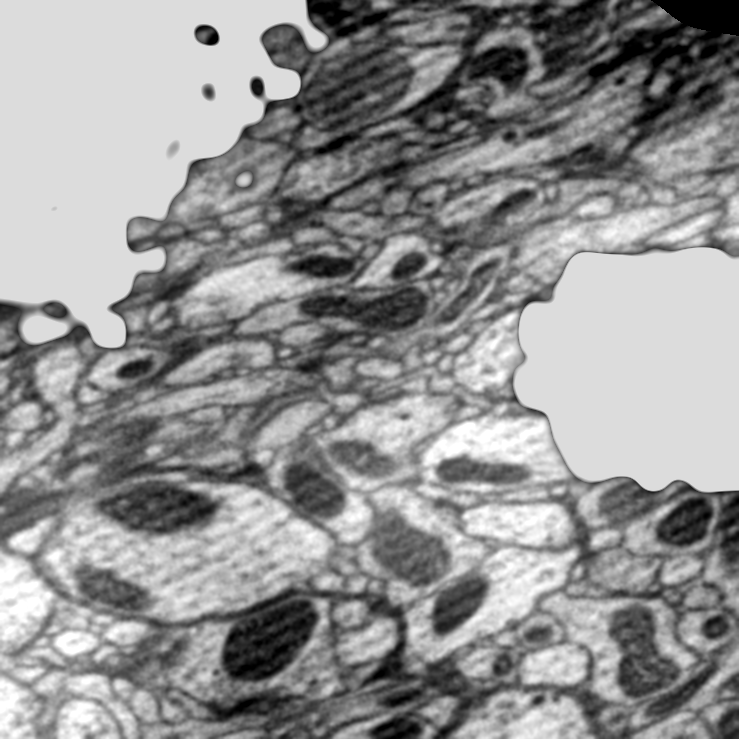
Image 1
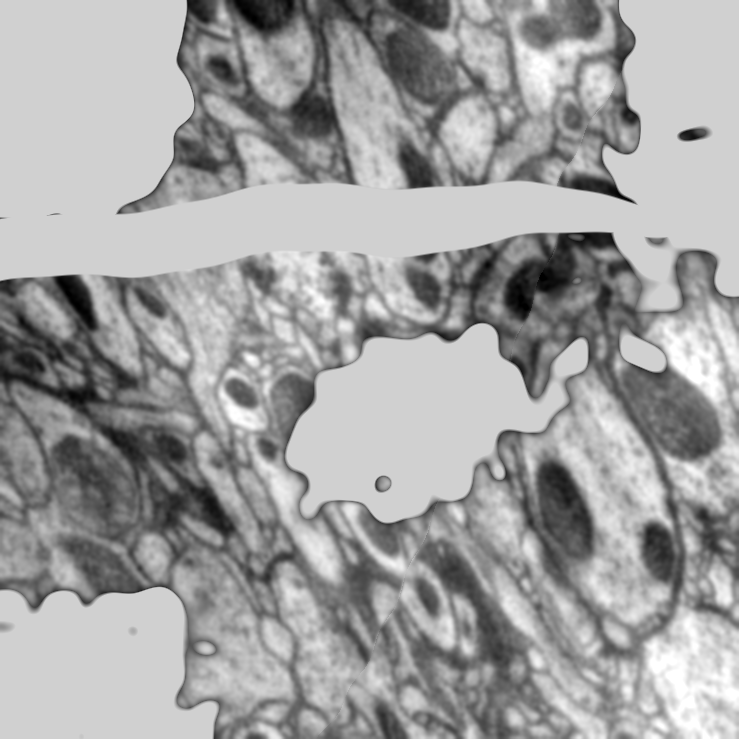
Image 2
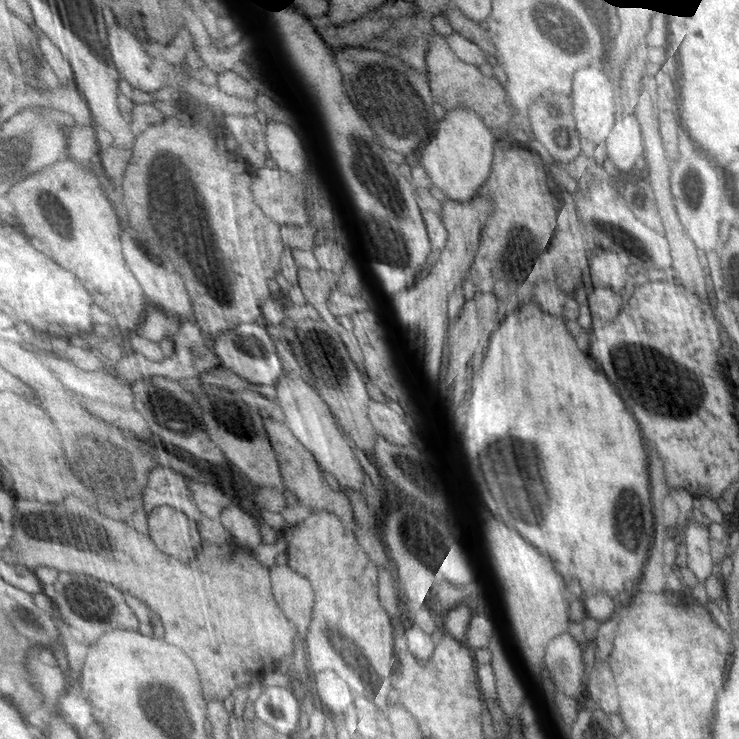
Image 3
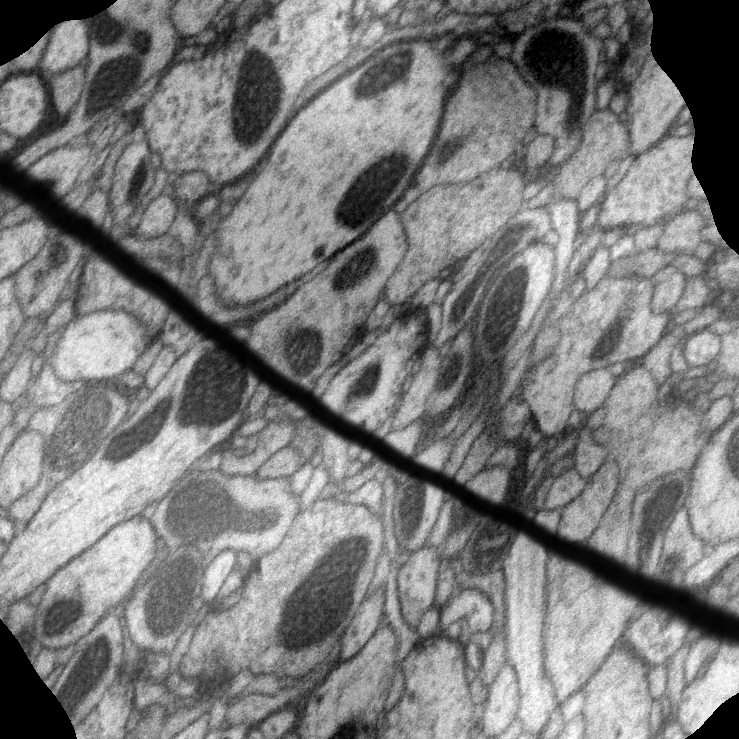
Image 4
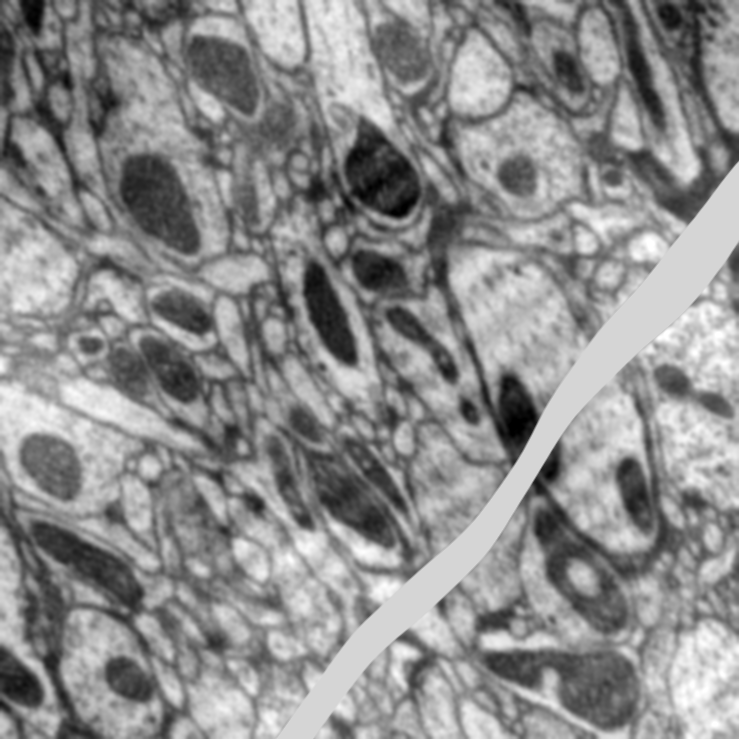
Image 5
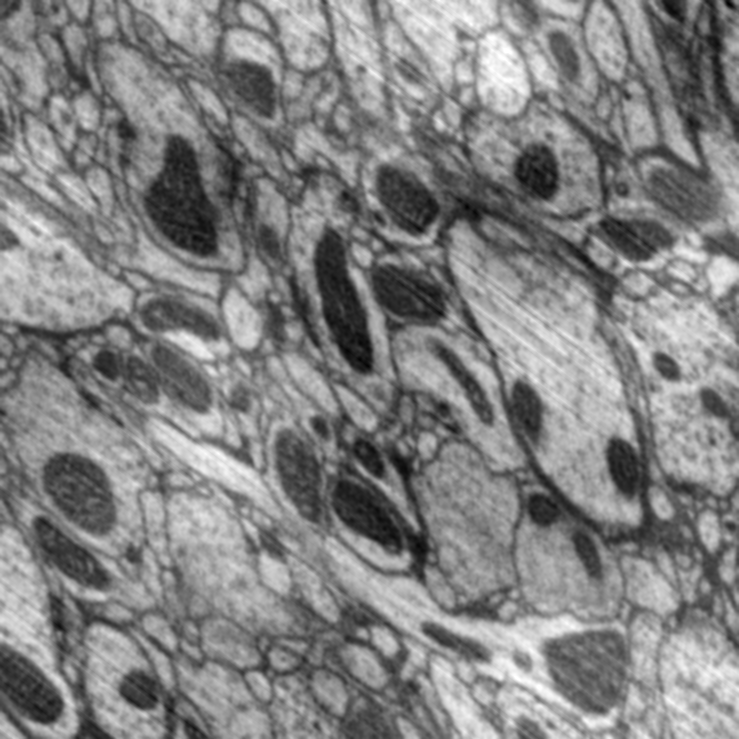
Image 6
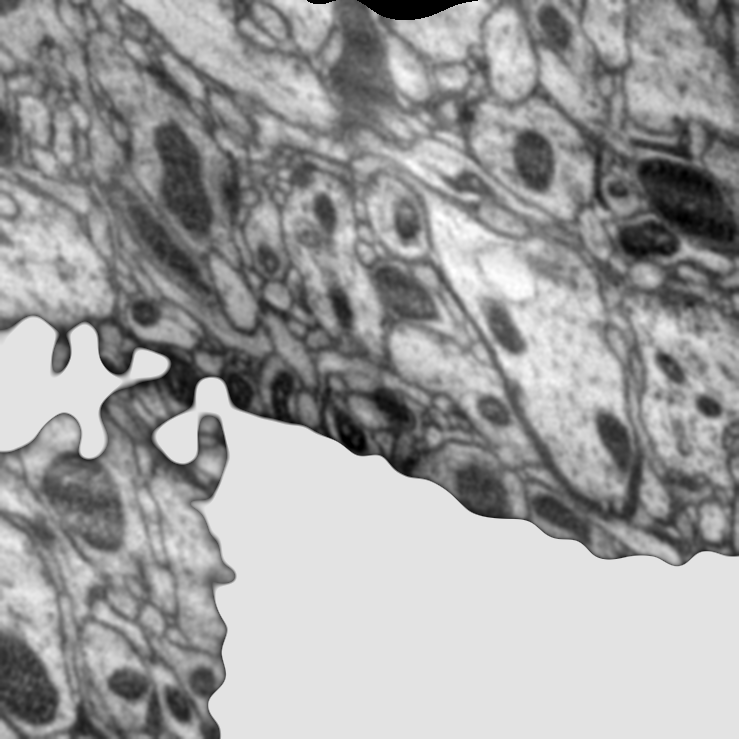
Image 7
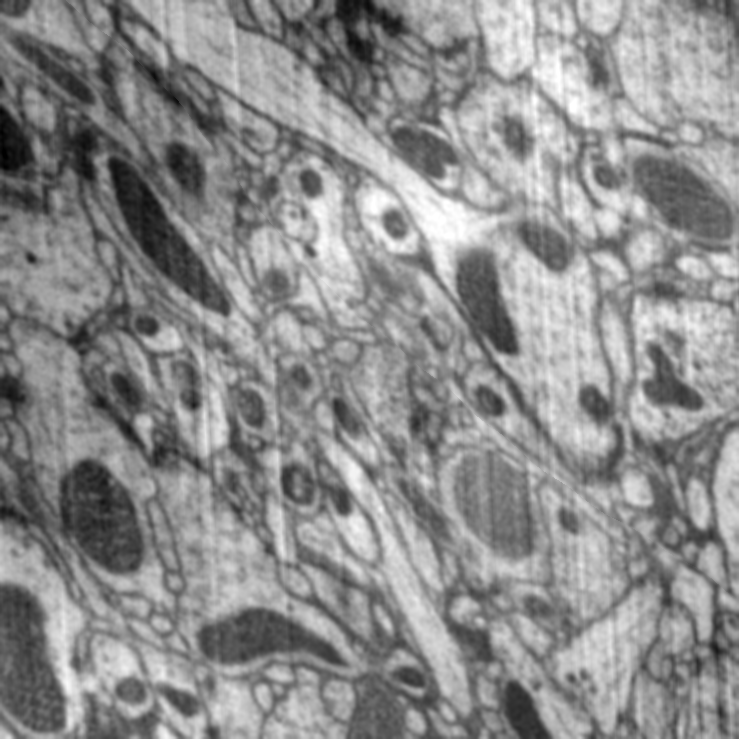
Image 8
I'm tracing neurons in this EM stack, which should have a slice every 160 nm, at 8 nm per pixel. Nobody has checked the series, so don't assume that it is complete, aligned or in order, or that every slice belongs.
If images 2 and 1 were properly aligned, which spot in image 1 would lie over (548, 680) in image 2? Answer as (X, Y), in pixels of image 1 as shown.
(38, 453)

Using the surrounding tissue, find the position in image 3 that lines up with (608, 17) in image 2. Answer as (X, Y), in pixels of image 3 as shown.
(600, 43)

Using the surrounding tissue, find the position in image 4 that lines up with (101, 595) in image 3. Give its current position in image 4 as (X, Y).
(661, 558)

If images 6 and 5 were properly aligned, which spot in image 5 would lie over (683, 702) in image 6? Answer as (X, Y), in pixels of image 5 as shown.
(705, 720)

